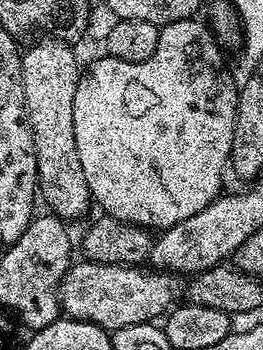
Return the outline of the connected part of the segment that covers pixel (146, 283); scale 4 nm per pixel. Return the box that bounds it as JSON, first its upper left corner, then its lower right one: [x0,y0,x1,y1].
[60,260,182,332]

